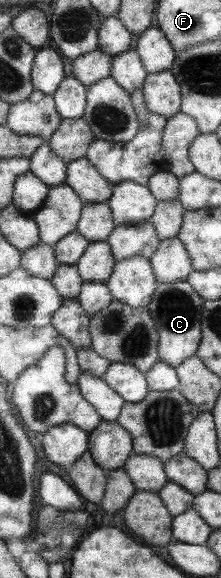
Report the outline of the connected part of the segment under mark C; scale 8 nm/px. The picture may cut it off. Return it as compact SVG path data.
M188 281L174 284L158 284L155 295L147 309L159 331L160 361L176 368L187 358L198 353L202 341L203 296L194 290Z

